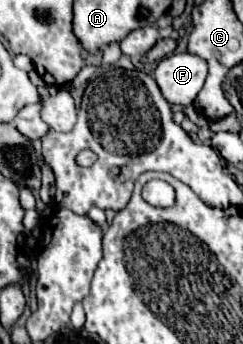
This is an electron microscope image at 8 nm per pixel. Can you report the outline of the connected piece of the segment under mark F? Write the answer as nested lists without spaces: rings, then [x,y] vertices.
[[[177,53],[161,59],[153,75],[169,103],[191,105],[205,85],[207,61],[193,53]]]

